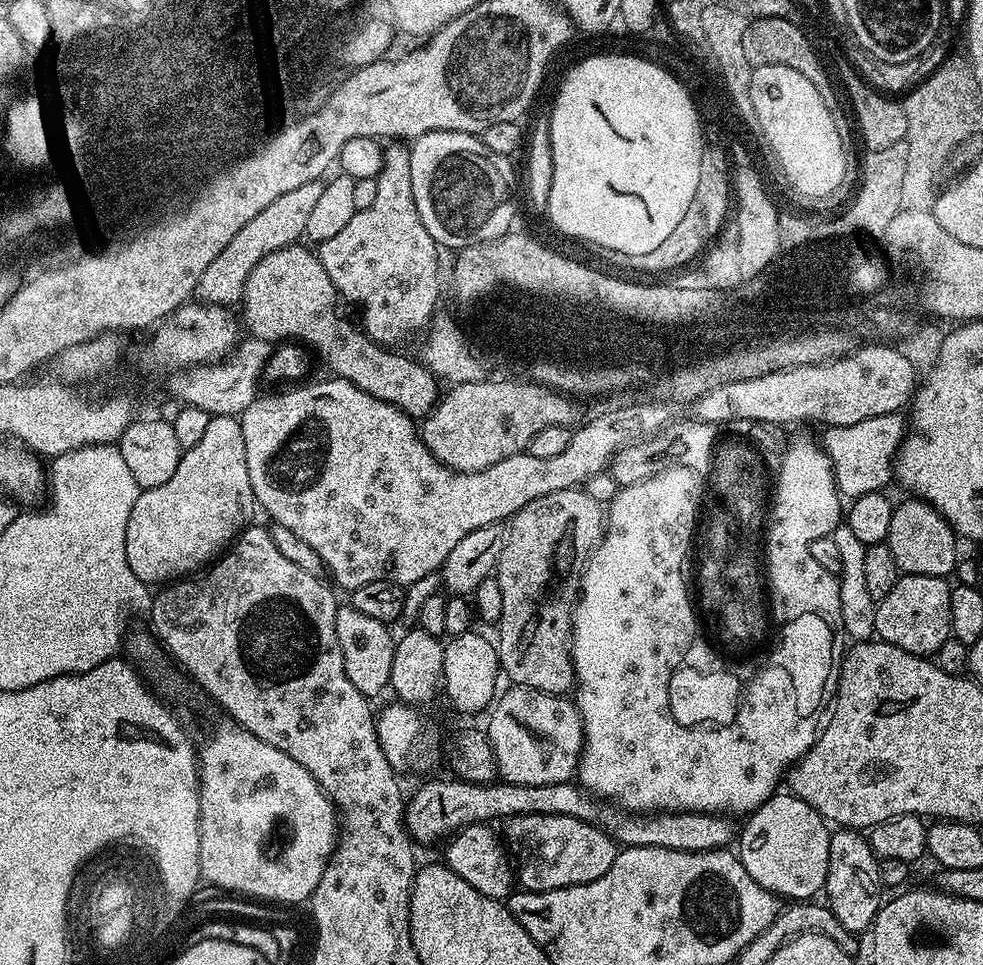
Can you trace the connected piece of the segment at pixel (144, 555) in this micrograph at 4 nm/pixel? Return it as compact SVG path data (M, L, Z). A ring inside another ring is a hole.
M214 416L209 428L202 433L202 439L198 441L198 446L190 446L183 449L178 470L174 470L174 478L169 478L167 482L162 482L162 486L143 489L134 504L134 510L130 510L130 522L126 526L126 558L130 562L130 570L139 578L145 586L163 586L169 582L175 582L181 578L191 577L199 573L205 566L211 565L235 541L236 537L249 527L252 515L258 512L256 495L250 484L250 469L246 466L246 438L242 438L242 426L235 416Z

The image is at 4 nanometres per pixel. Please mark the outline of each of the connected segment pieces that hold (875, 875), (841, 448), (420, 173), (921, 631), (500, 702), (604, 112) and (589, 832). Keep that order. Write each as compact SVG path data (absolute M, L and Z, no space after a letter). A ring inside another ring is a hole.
M836 830L830 835L830 862L826 882L822 889L823 895L828 895L826 906L838 918L847 932L867 933L880 913L882 885L880 883L880 860L872 850L871 843L864 840L859 831Z
M891 412L854 422L854 426L828 426L823 429L822 447L832 463L836 489L841 497L855 498L879 492L887 489L888 483L893 483L896 454L906 435L906 420L902 417L900 412Z
M428 132L424 136L418 136L410 144L410 182L414 186L414 202L418 206L418 214L422 218L422 222L426 226L426 230L431 234L437 245L444 244L452 250L472 247L475 244L490 243L492 240L498 239L513 231L516 220L516 168L512 165L513 161L502 154L494 154L494 150L490 150L484 144L483 139L479 135L470 132Z
M901 575L900 581L878 601L876 636L915 656L931 657L952 636L950 594L952 588L943 576Z
M508 686L505 692L503 689L499 693L491 712L486 731L503 783L526 786L567 784L576 776L580 752L584 748L584 727L580 712L571 699L533 688Z
M613 54L606 56L592 56L581 64L576 64L568 72L568 77L560 84L560 93L556 96L556 105L550 108L549 122L550 146L553 150L553 181L550 185L549 209L558 211L552 216L552 224L564 236L573 236L576 240L589 240L600 248L608 248L609 253L622 254L650 254L650 250L658 250L670 234L682 222L686 210L694 207L694 194L698 190L699 171L702 167L704 150L704 133L701 125L701 115L697 101L692 92L667 67L659 68L651 64L651 59L644 60L617 60ZM620 204L620 212L612 212ZM592 208L601 208L604 212L588 212Z
M558 814L512 816L503 825L502 836L514 861L514 876L521 889L530 892L558 890L602 878L614 863L618 845L593 824Z

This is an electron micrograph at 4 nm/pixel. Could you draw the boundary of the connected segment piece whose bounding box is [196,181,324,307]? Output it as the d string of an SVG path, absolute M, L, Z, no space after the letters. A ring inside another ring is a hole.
M321 181L303 183L295 190L290 190L289 193L276 198L257 217L242 226L234 238L226 244L226 248L203 271L202 278L197 284L197 297L205 304L224 307L233 307L241 303L246 278L249 277L254 266L274 250L297 243L304 236L307 219L310 218L311 211L314 210L323 189L324 184Z

